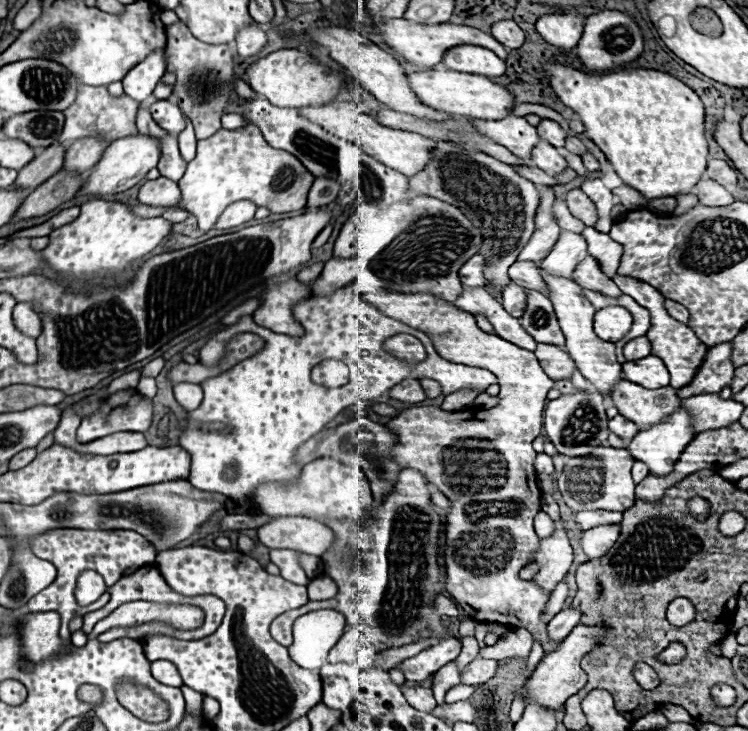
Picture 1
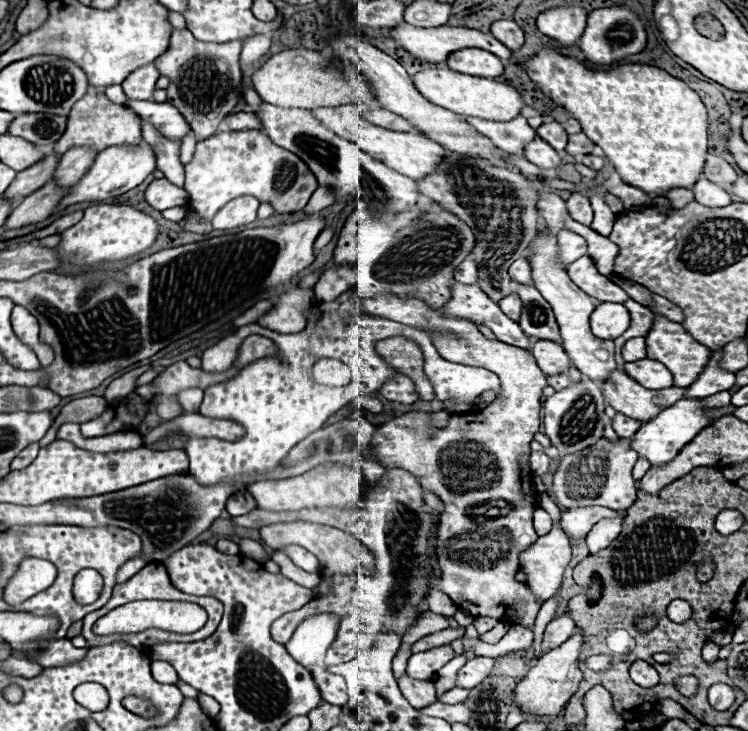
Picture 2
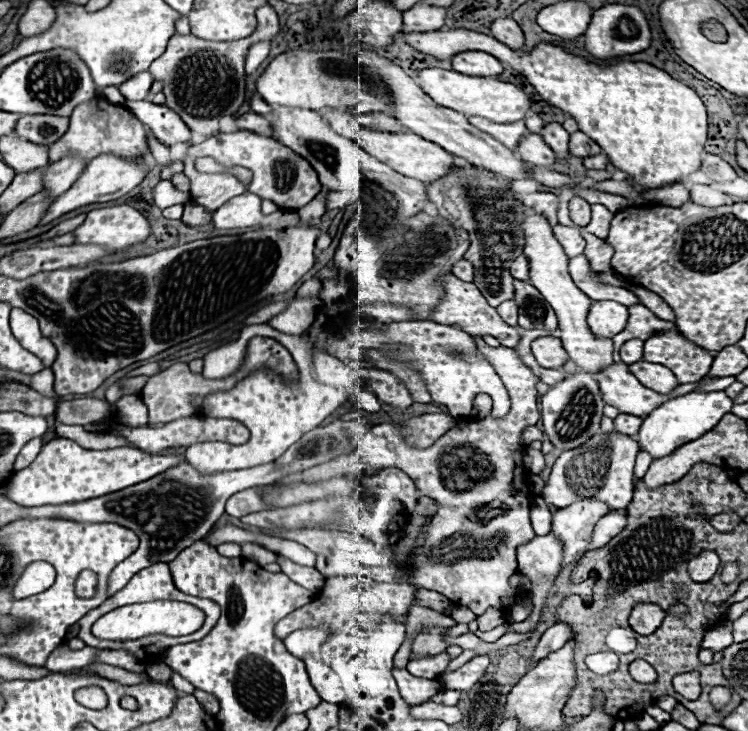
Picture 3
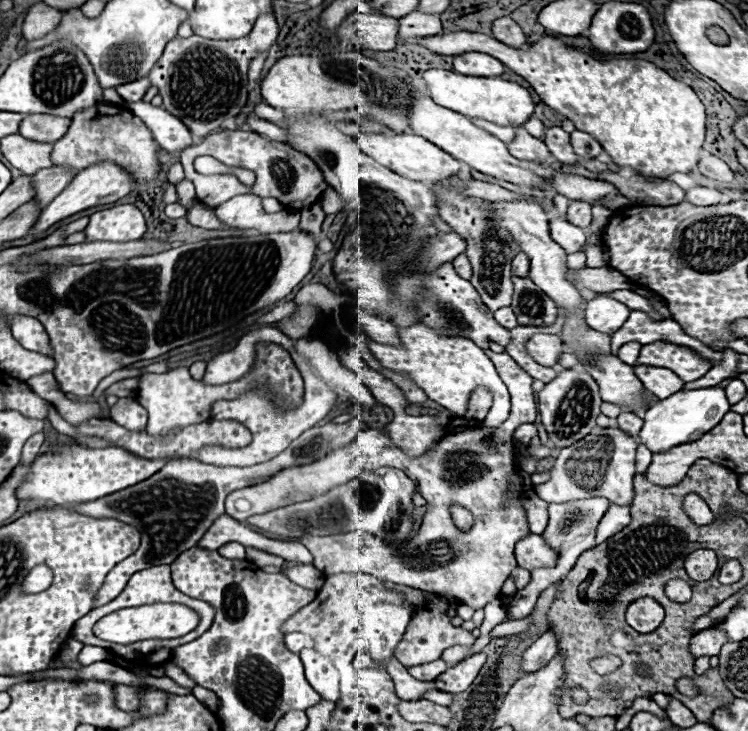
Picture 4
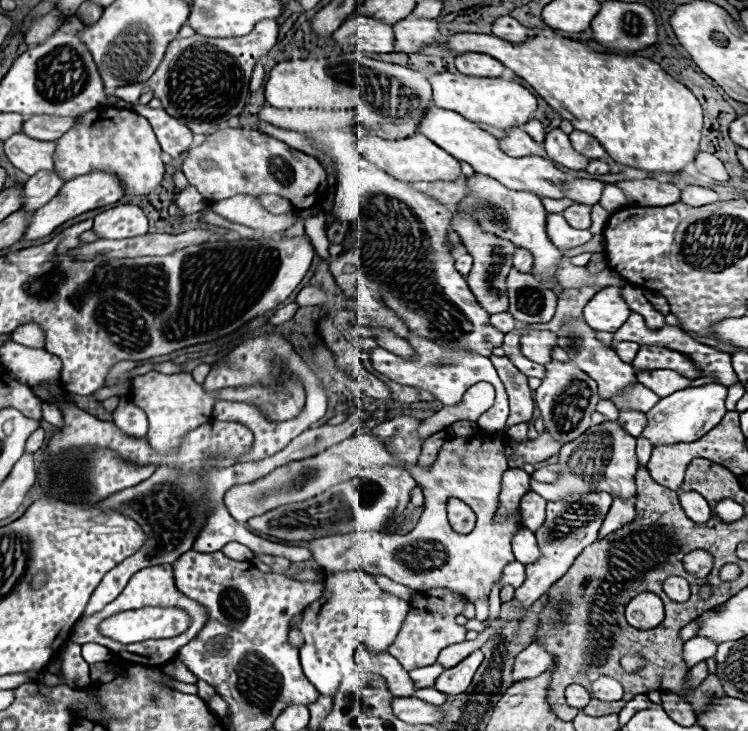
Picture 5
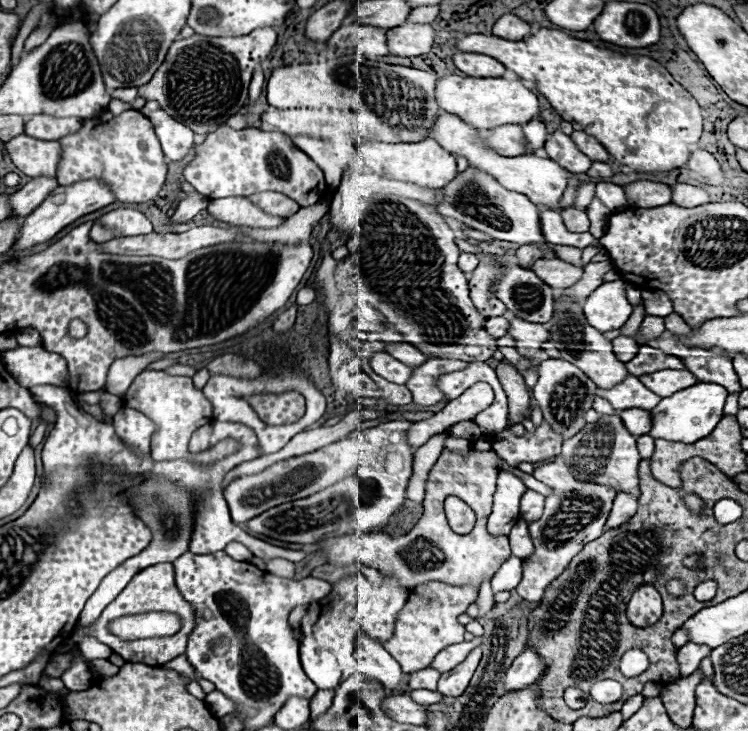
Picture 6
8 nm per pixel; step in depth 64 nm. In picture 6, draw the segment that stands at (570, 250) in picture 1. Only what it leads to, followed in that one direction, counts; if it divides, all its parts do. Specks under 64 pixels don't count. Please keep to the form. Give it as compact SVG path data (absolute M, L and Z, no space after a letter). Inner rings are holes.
M554 210L540 212L540 230L550 244L586 248L588 244L594 242L594 236L590 232L568 232L560 218L560 212L554 212Z

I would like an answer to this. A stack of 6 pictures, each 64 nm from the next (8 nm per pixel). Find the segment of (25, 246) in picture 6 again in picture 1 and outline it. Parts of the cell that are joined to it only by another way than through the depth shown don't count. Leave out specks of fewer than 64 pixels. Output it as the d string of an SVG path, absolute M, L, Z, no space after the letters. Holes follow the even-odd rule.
M136 134L136 136L116 140L104 150L104 156L98 160L98 164L92 168L92 172L84 178L84 188L80 188L80 194L76 194L76 196L100 198L106 194L124 192L124 190L136 186L138 182L142 182L144 176L152 168L156 168L158 158L160 158L160 142L156 138Z

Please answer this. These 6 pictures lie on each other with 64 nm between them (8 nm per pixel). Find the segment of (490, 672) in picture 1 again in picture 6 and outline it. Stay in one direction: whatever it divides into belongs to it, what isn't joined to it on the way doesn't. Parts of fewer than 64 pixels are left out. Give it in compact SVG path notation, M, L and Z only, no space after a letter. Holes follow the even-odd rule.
M478 646L478 648L474 648L474 650L466 656L466 660L460 662L454 670L444 672L444 674L440 676L440 680L438 680L438 692L440 692L442 696L452 696L452 698L460 696L460 694L466 690L466 686L470 684L470 678L472 678L472 674L474 674L480 658L482 658L482 650L480 650L480 646Z

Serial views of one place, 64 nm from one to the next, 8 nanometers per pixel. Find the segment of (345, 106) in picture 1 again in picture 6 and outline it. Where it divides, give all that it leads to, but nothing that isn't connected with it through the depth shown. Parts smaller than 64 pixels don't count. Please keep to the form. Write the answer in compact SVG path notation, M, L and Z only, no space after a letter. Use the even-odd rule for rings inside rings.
M426 138L414 144L382 144L382 142L366 142L360 148L360 158L370 166L376 174L392 178L392 180L402 180L402 182L412 182L422 188L442 188L448 184L458 172L456 172L456 158L446 152L436 140Z

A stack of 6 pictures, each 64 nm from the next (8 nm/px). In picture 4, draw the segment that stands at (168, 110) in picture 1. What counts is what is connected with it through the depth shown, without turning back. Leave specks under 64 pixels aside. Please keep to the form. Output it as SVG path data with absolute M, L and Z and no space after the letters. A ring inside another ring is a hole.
M140 102L140 104L128 104L130 112L134 112L152 132L154 140L158 146L166 152L178 152L188 146L192 146L192 136L190 130L170 112L164 108L152 106L150 102Z

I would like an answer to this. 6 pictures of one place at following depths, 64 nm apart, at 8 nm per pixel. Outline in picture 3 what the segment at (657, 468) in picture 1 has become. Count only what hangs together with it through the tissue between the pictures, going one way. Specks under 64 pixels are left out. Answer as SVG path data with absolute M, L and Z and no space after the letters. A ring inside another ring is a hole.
M720 390L720 392L688 392L684 396L676 396L672 400L666 400L660 404L660 408L652 410L636 434L636 440L642 450L650 452L652 458L662 458L672 454L682 444L688 444L696 438L700 438L704 432L712 430L724 414L730 412L732 400Z

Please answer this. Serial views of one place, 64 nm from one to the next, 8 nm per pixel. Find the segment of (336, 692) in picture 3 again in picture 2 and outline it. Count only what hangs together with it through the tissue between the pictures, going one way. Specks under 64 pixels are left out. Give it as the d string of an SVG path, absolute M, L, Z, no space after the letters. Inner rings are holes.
M316 666L316 668L310 668L316 684L318 684L318 690L322 694L322 700L328 702L328 704L334 704L334 706L344 706L348 704L348 694L346 694L346 682L342 676L336 676L336 674L330 674L326 672L326 668L322 666Z

